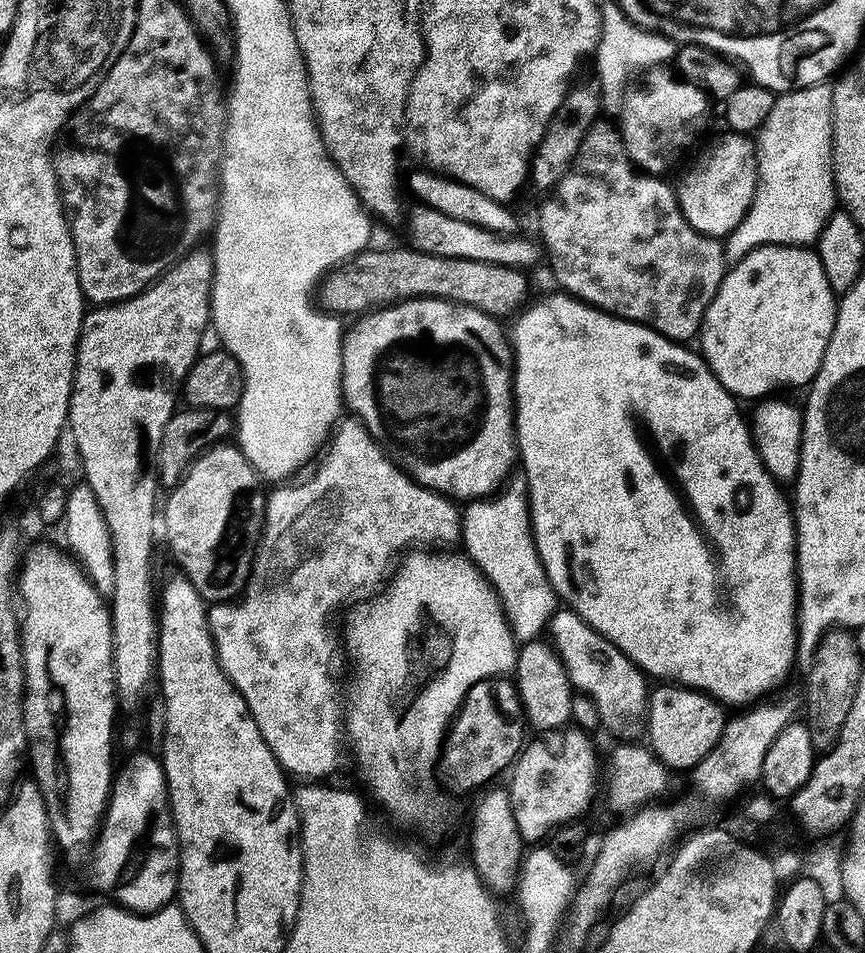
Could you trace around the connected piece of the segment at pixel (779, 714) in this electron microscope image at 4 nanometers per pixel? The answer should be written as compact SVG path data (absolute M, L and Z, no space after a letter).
M776 696L761 699L747 709L745 716L725 719L722 738L691 769L690 776L696 788L708 800L728 800L759 781L762 774L762 762L766 762L766 750L774 746L774 738L782 734L782 730L793 723L796 712L796 700L792 696Z

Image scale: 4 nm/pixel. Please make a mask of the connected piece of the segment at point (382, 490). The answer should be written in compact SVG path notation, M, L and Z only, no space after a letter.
M341 419L335 425L326 447L319 453L318 459L315 461L315 464L317 463L316 469L305 480L297 479L295 482L281 483L279 486L273 487L276 489L272 493L270 491L267 493L264 501L264 522L260 530L260 538L256 542L256 554L252 557L252 571L248 573L248 582L244 586L242 595L231 602L213 603L208 610L208 625L212 631L212 641L216 647L216 657L220 663L220 669L226 674L228 681L242 694L262 738L266 738L266 746L270 746L280 767L289 777L295 778L297 776L300 782L327 781L324 780L327 776L332 776L339 770L340 751L343 748L345 751L346 748L346 708L342 700L340 704L340 675L344 672L346 652L342 647L342 640L337 629L336 632L332 629L332 615L347 600L354 599L359 592L368 596L384 579L387 581L393 575L398 564L398 557L401 554L407 553L417 546L452 546L455 540L457 543L461 539L461 509L449 497L442 496L429 488L423 488L420 483L408 475L399 463L396 465L388 458L387 454L383 452L385 449L373 440L371 434L366 431L359 420L347 419Z

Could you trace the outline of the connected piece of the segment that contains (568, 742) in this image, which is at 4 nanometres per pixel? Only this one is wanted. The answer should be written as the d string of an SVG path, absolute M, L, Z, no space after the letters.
M572 726L560 738L560 749L557 752L552 752L548 744L525 743L510 768L512 781L507 781L506 784L508 797L514 810L518 834L525 842L543 841L553 828L579 821L580 815L591 806L592 799L595 796L597 799L598 776L596 780L596 748L592 745L593 737Z

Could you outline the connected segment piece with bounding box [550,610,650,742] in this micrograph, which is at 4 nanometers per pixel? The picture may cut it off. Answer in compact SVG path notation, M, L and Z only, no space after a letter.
M557 610L553 612L550 621L550 643L556 649L561 662L566 666L568 677L572 680L572 687L576 692L585 692L598 706L598 714L603 731L613 732L620 742L636 742L645 735L646 721L648 719L648 698L650 695L649 685L644 685L646 676L641 669L637 668L612 641L601 636L595 628L591 628L577 612L571 610Z

